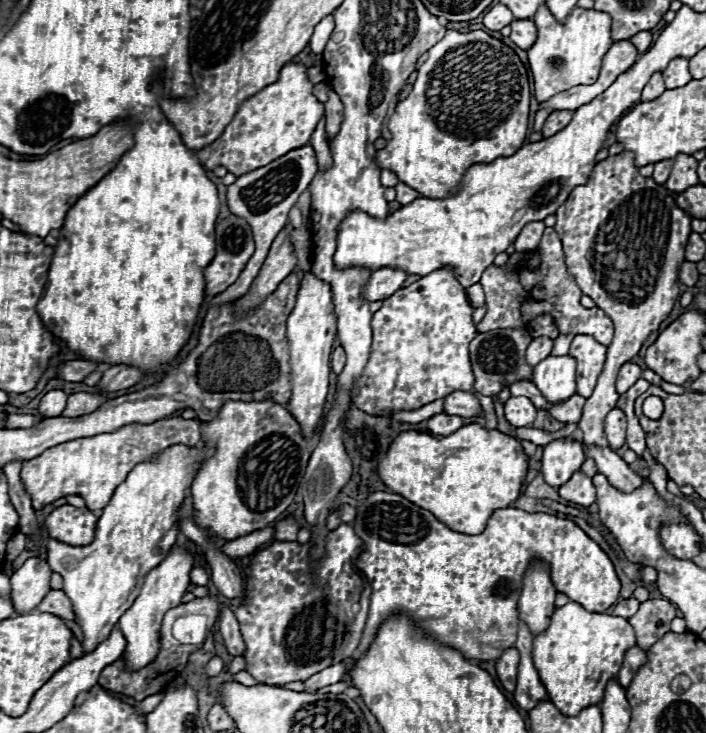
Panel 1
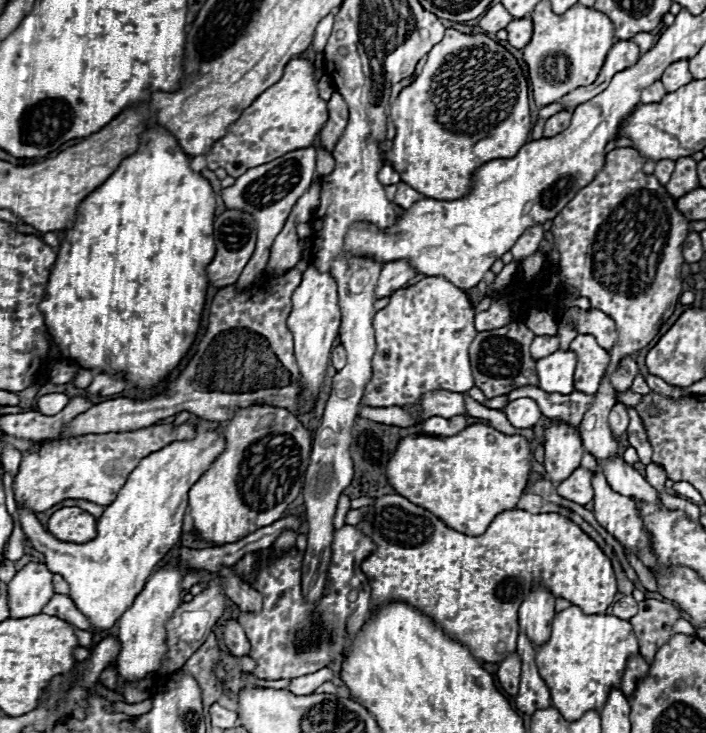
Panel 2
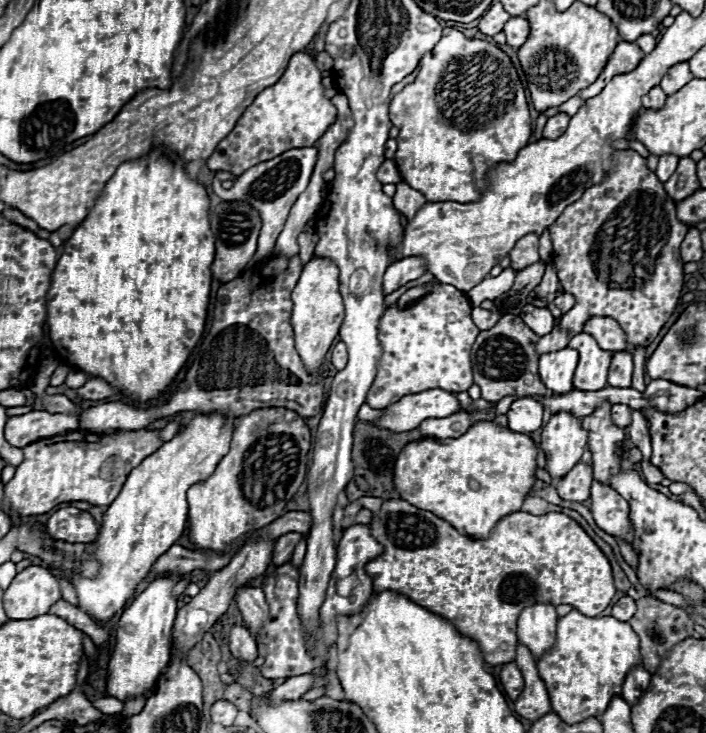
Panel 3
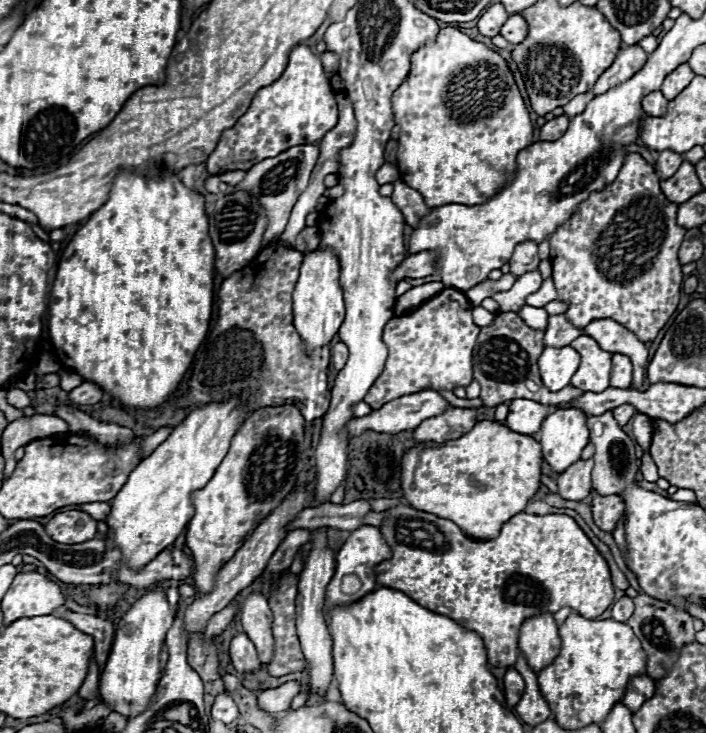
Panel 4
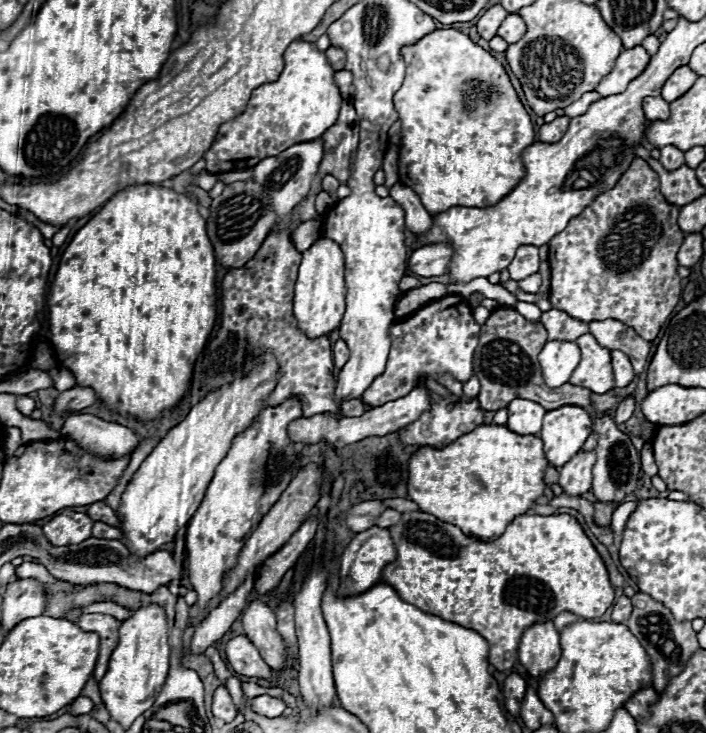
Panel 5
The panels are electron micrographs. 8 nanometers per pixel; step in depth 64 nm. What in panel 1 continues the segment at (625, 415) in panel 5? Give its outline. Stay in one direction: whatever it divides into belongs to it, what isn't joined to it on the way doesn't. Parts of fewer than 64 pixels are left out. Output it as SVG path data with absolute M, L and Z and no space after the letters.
M614 408L606 416L606 436L614 450L618 450L624 444L626 438L626 416L620 408Z

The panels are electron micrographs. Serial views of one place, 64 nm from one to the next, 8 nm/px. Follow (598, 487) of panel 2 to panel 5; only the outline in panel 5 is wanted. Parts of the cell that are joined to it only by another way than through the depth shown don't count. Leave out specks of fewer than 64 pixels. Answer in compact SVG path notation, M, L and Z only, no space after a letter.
M596 500L596 524L600 526L610 526L610 518L612 518L612 512L616 510L618 504L612 504L612 502L598 502Z

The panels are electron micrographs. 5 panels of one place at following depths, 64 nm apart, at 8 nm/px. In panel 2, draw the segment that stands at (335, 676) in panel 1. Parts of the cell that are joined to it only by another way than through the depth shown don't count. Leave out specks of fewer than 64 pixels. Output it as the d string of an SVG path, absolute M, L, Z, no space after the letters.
M322 668L318 672L312 672L312 674L306 674L306 676L298 676L294 680L290 680L290 684L284 688L296 696L306 696L306 694L312 694L318 686L322 686L324 682L330 682L334 676L332 670L328 668Z

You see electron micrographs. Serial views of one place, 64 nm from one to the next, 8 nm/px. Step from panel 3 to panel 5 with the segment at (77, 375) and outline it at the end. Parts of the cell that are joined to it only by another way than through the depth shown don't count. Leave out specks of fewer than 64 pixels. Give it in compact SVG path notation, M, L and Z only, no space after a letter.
M52 368L52 370L48 370L48 374L50 374L52 380L54 380L54 388L58 388L60 392L64 392L66 388L72 388L72 386L76 384L72 372L68 372L68 370L64 370L64 368Z

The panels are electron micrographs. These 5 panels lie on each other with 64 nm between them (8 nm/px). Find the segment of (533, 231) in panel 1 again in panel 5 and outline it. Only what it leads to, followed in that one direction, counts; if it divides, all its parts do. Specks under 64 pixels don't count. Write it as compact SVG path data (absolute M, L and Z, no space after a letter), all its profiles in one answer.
M522 246L516 250L516 258L508 266L510 278L512 280L524 280L524 278L532 276L534 272L538 272L538 264L540 264L538 248L536 246Z

